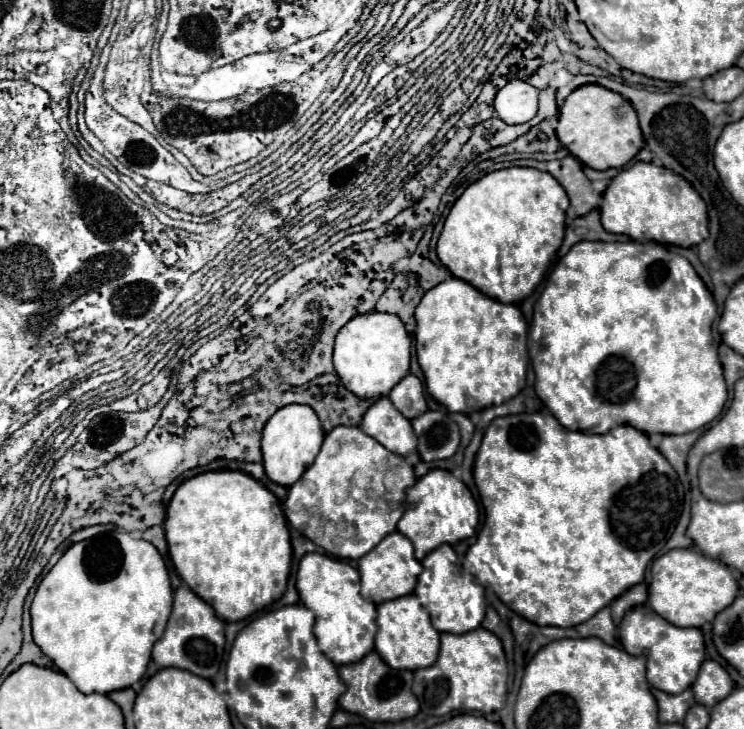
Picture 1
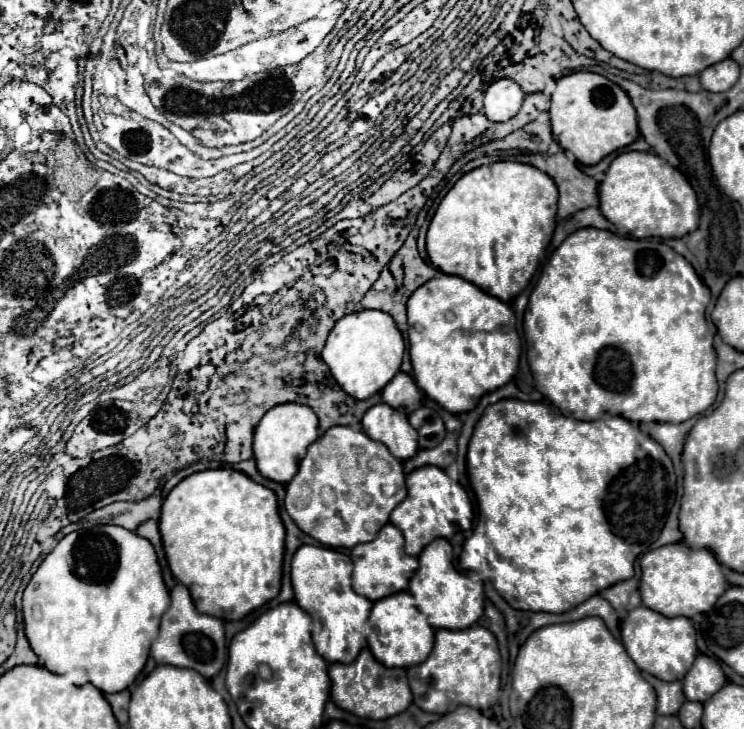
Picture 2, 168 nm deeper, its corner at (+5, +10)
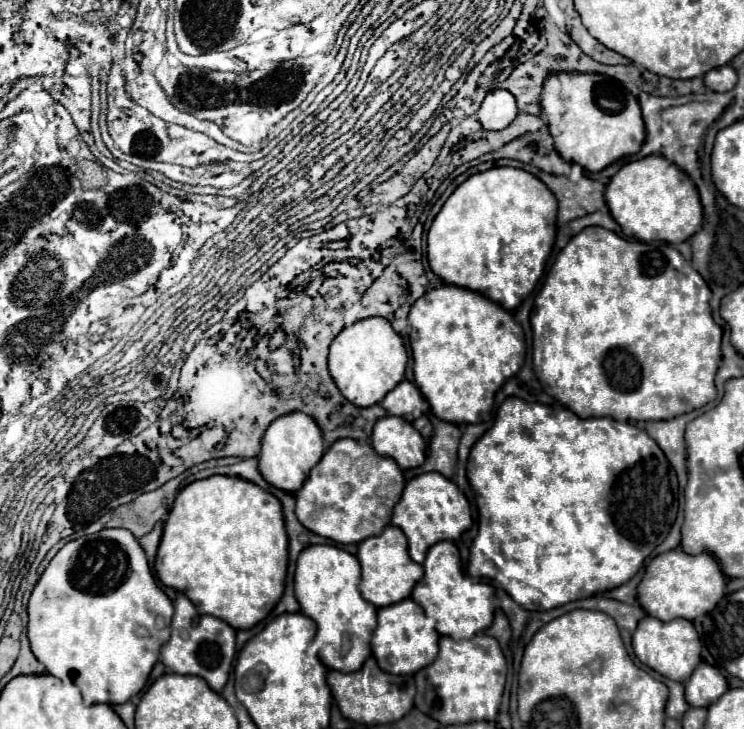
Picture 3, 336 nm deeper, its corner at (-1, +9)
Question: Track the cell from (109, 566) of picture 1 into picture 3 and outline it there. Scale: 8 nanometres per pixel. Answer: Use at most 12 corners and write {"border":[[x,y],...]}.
{"border":[[129,530],[71,540],[29,598],[31,652],[125,704],[173,604]]}

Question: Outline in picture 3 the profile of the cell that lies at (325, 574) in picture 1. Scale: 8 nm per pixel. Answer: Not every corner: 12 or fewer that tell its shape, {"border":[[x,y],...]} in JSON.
{"border":[[337,546],[297,558],[295,598],[315,620],[319,660],[355,672],[377,608]]}

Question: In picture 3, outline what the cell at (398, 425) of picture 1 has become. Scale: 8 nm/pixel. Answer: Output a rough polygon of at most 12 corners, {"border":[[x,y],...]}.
{"border":[[403,418],[375,424],[371,446],[401,470],[425,462],[427,442]]}

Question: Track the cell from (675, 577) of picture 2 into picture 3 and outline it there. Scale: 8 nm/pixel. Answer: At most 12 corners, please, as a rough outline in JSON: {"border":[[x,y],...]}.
{"border":[[675,548],[647,564],[637,600],[663,622],[725,596],[711,554]]}

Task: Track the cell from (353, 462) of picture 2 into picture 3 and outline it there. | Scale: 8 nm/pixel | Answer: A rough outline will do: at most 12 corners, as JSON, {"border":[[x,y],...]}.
{"border":[[343,438],[295,494],[307,530],[339,544],[381,534],[405,478]]}

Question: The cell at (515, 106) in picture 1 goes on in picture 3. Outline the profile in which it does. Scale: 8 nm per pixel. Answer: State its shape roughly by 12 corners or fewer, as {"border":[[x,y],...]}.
{"border":[[497,88],[475,118],[485,130],[503,130],[519,110],[513,94]]}

